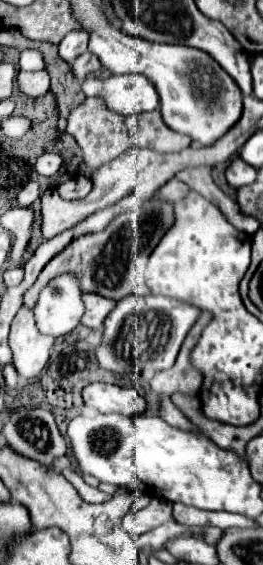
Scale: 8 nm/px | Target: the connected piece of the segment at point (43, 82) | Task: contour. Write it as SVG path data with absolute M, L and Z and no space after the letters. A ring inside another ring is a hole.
M45 69L39 72L17 74L17 86L19 90L29 98L39 98L50 89L50 78Z

